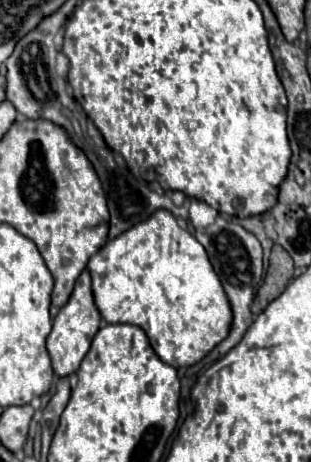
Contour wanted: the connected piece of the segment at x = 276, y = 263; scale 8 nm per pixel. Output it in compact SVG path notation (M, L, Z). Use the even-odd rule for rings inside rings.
M274 245L272 255L270 255L268 273L266 273L264 283L258 289L258 293L254 297L254 303L252 303L252 313L264 311L266 305L270 301L274 301L286 289L292 275L294 275L294 263L292 263L290 255L280 245Z

